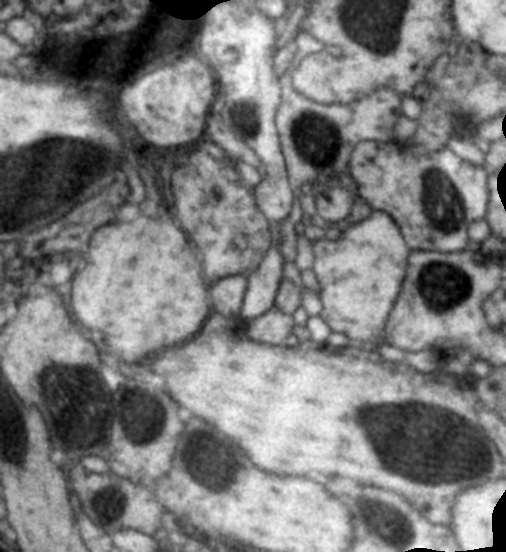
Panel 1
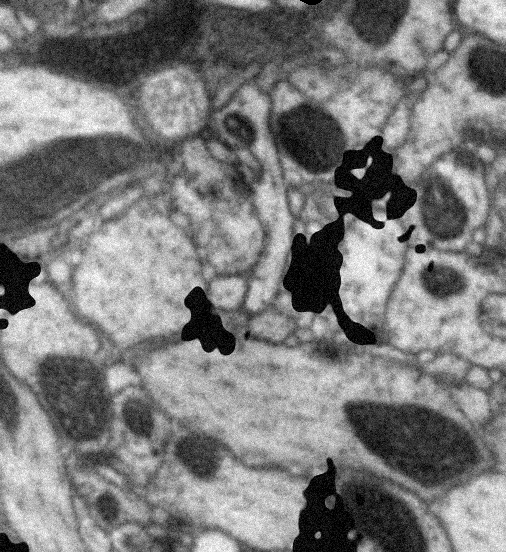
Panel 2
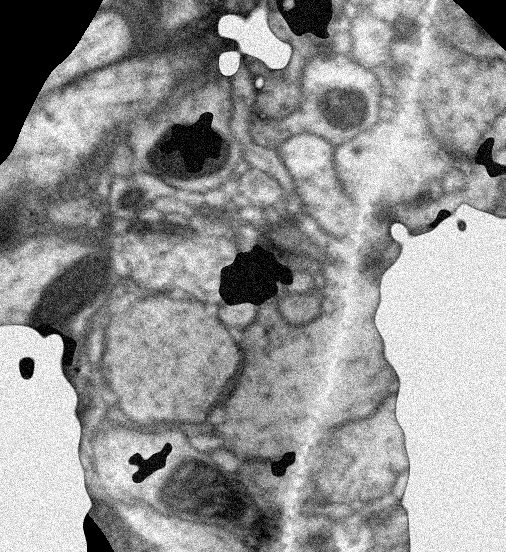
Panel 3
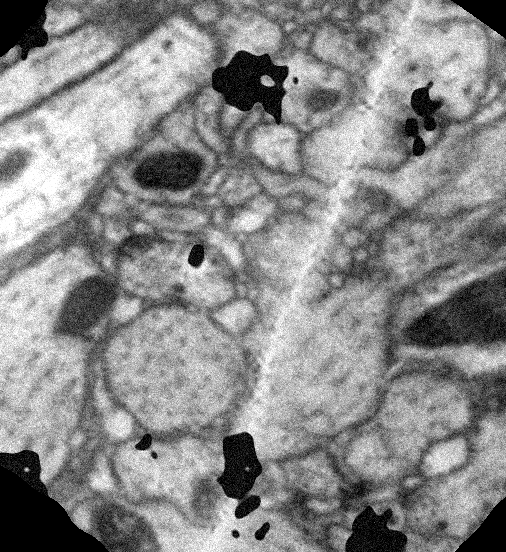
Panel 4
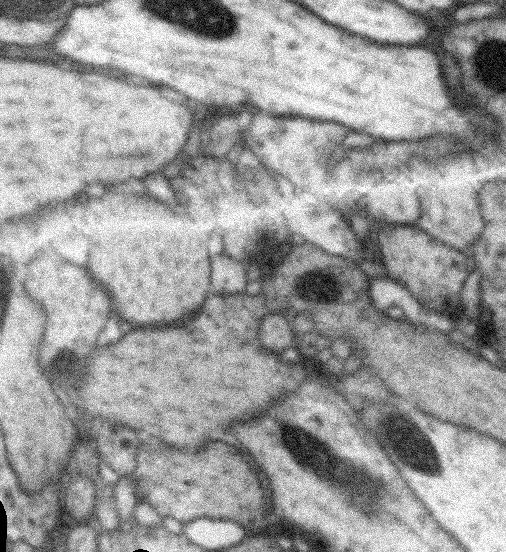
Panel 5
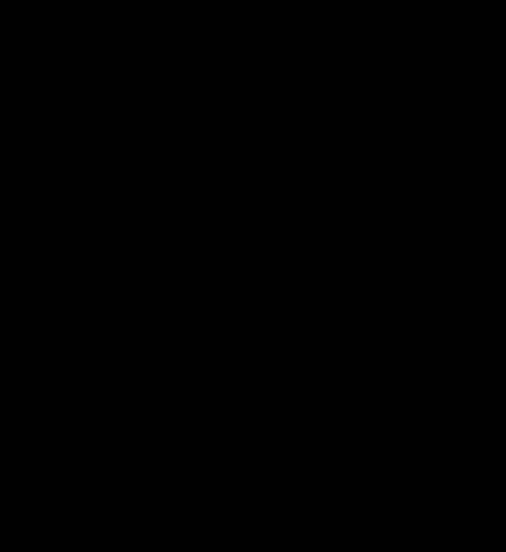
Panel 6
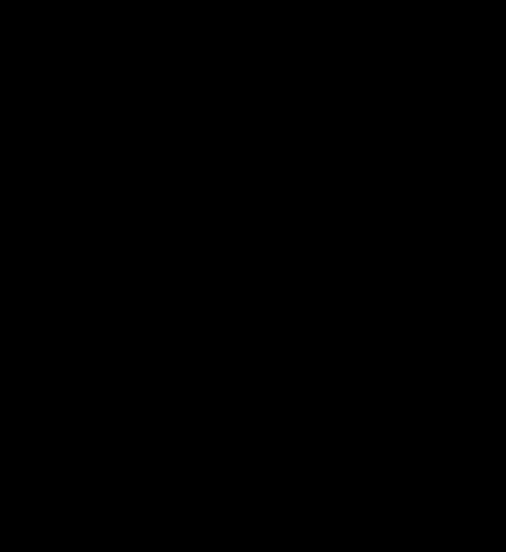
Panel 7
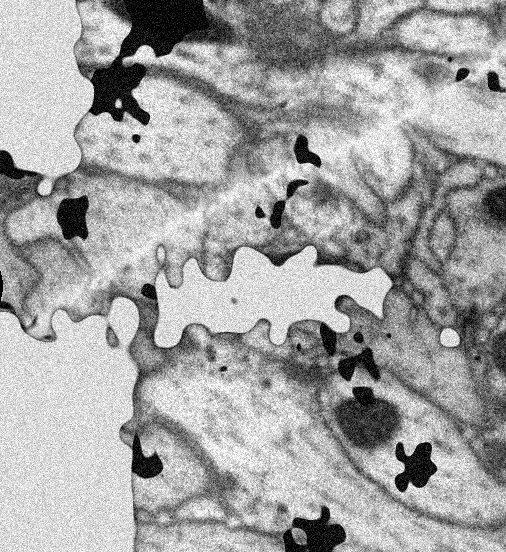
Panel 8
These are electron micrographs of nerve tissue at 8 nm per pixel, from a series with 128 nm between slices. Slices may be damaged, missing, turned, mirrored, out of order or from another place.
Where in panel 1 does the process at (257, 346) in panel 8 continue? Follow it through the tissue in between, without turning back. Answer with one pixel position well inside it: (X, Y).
(272, 328)

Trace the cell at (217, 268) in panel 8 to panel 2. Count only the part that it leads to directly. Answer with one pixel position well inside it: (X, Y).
(227, 293)

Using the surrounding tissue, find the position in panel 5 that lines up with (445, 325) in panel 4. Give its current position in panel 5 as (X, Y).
(323, 461)

